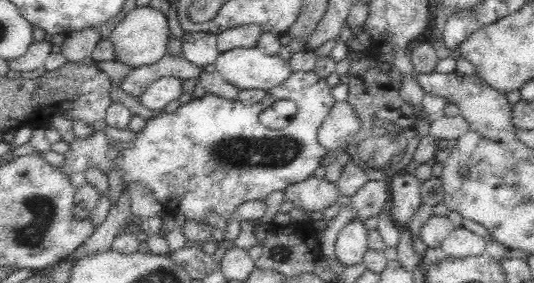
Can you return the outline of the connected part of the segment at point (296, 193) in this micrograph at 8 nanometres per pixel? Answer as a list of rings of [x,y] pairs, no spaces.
[[[314,174],[305,180],[290,184],[285,188],[284,193],[284,200],[292,202],[295,207],[307,213],[323,212],[329,206],[337,204],[341,195],[337,185],[320,174]]]

